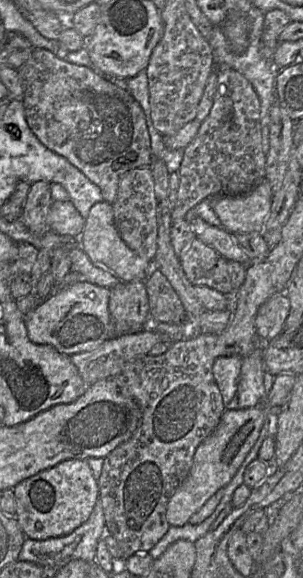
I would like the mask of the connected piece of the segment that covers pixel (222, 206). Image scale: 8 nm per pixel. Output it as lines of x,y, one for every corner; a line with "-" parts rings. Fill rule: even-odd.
264,178
251,191
237,196
216,196
210,199
221,226
232,234
263,233
271,211
273,192

